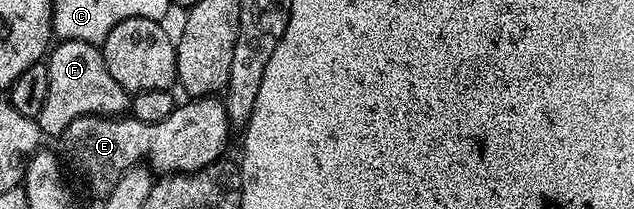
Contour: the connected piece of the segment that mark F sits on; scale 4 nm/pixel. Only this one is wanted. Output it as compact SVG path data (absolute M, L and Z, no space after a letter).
M58 41L47 54L47 80L47 100L43 100L43 108L36 116L37 125L45 136L61 135L71 120L92 114L101 118L116 118L124 115L131 106L130 91L123 89L119 80L107 72L100 45L91 42Z

